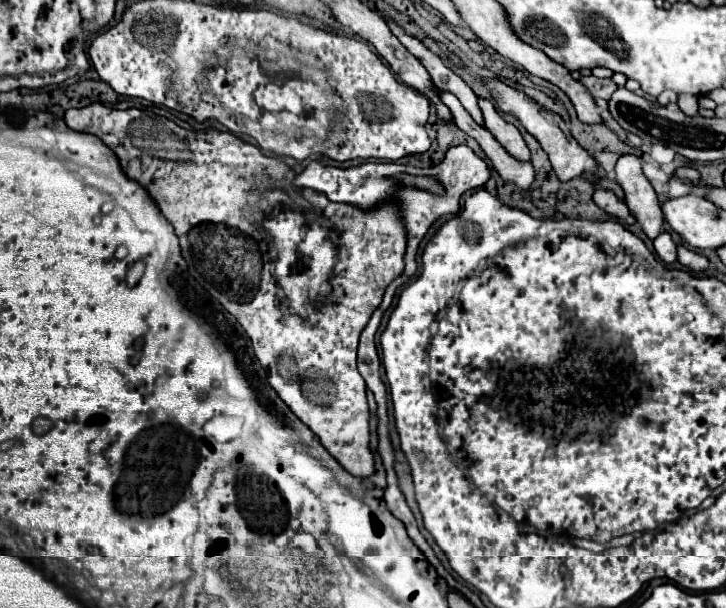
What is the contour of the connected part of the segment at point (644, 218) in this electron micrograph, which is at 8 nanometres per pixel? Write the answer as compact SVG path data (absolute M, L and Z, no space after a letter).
M624 153L616 163L616 181L626 193L626 205L636 217L638 225L648 239L656 239L662 233L662 213L654 187L642 173L642 161L636 155Z

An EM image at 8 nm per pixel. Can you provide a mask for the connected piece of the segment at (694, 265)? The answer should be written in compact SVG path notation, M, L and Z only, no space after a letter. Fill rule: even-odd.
M678 245L678 261L680 261L686 269L690 269L690 271L694 271L694 273L702 273L702 271L706 271L706 269L710 267L710 263L708 263L708 259L706 259L704 255L698 255L698 253L690 251L690 249L684 247L684 245Z

